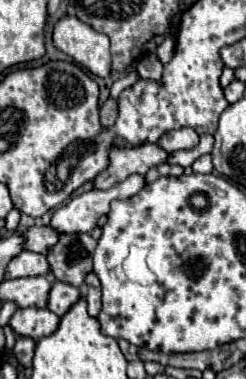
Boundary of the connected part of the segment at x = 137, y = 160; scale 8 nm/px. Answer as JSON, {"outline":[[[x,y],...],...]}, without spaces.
{"outline":[[[142,144],[142,148],[114,148],[110,154],[110,166],[96,176],[96,188],[110,188],[130,174],[146,174],[152,166],[160,166],[168,160],[170,152],[158,144]]]}

